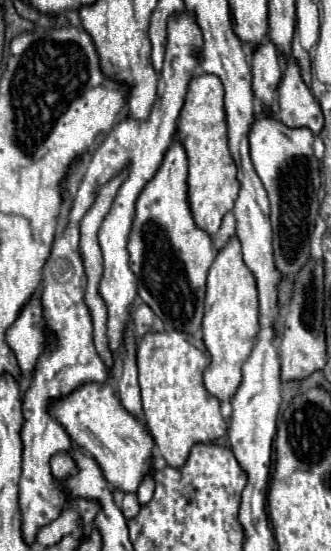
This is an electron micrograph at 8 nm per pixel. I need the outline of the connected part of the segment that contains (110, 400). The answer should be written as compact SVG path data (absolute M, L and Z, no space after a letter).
M84 383L62 399L54 399L48 407L50 415L64 427L72 443L84 453L92 455L102 467L106 481L124 493L136 493L142 477L148 473L150 455L154 441L148 435L144 423L132 417L120 403L112 385L106 383Z

